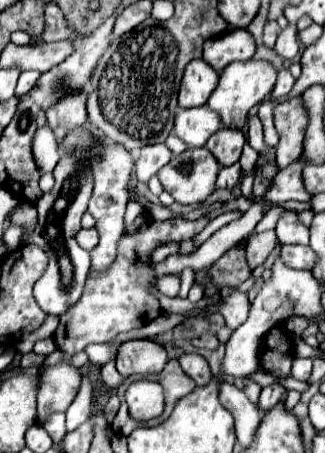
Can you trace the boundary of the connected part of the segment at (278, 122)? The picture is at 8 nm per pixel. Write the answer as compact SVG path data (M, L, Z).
M301 95L279 103L273 109L273 113L275 113L275 127L279 133L279 145L277 145L279 167L287 167L289 163L297 161L303 153L303 139L305 139L303 135L309 123L309 113L303 109Z

